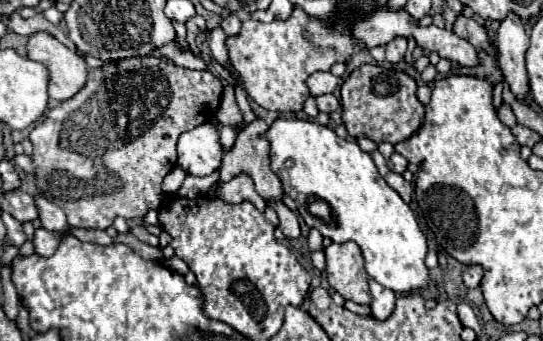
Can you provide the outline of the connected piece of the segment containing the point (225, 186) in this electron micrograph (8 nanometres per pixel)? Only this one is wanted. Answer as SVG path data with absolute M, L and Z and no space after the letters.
M237 174L231 182L215 183L211 187L219 198L223 198L227 204L241 204L243 200L251 202L259 212L265 210L265 200L255 192L253 180L249 174Z

